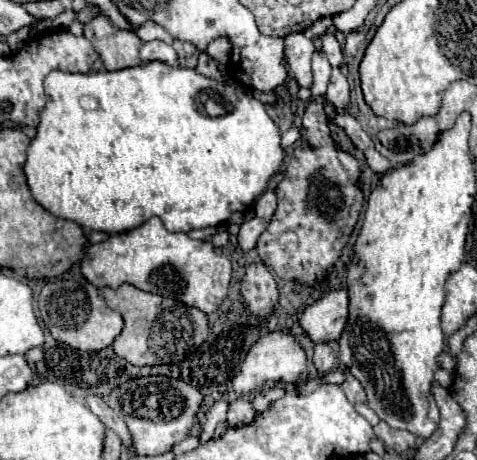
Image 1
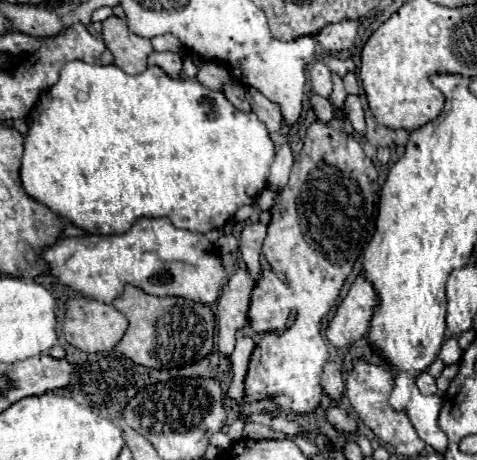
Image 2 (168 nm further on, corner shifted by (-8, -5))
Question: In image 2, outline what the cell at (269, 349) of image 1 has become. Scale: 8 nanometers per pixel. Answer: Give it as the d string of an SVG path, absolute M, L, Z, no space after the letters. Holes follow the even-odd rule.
M314 121L314 123L312 123L312 125L310 125L310 127L308 127L308 131L306 131L306 137L304 137L304 147L302 147L302 151L300 151L300 153L298 153L298 157L296 157L296 159L294 159L294 165L292 165L292 173L290 173L290 181L288 181L288 185L286 185L286 187L284 187L284 189L282 189L282 191L280 191L280 193L278 193L278 195L276 195L276 201L274 201L274 205L272 205L272 209L270 209L270 215L272 215L272 219L270 219L270 225L268 225L268 235L266 235L266 239L264 239L264 247L262 247L262 253L264 253L264 257L266 257L266 261L268 261L268 263L270 263L270 267L272 267L272 269L274 269L274 271L278 271L278 273L282 273L282 275L284 275L284 277L283 277L283 278L280 278L280 277L278 277L278 279L280 279L280 281L284 281L284 283L286 283L286 287L288 287L288 303L290 303L290 314L291 314L291 312L292 312L292 311L294 311L294 310L295 310L295 311L296 311L296 321L294 321L294 325L292 325L292 327L289 327L289 328L287 328L287 321L286 321L286 329L284 329L284 331L282 331L282 333L276 333L276 331L268 331L268 333L261 333L261 334L266 334L266 335L262 335L262 339L260 339L260 347L258 347L258 343L256 343L256 347L254 347L254 353L252 353L252 357L250 357L250 367L248 367L248 373L246 373L246 379L244 379L244 393L246 393L246 399L248 399L248 401L260 401L260 399L272 399L272 401L274 401L274 403L278 403L278 405L280 405L280 407L282 407L282 409L284 409L284 411L286 411L286 413L292 413L292 415L314 415L314 413L316 413L316 409L318 409L318 405L320 405L320 399L322 399L322 387L320 387L320 375L322 375L322 367L324 367L324 365L326 365L326 361L328 361L328 357L330 357L330 353L328 353L328 347L326 347L326 339L324 339L324 337L322 337L322 319L324 319L324 317L326 317L326 313L328 313L328 311L330 311L330 309L332 309L332 305L334 305L334 303L336 303L336 299L338 299L338 295L340 295L340 287L342 287L342 285L344 285L344 281L346 281L346 277L348 277L348 275L350 275L350 271L352 271L352 267L354 267L354 263L356 263L356 259L358 259L358 257L360 257L360 253L362 253L362 249L364 249L364 245L366 245L366 241L368 241L368 231L370 231L370 225L372 225L372 217L374 217L374 203L376 203L376 191L378 191L378 173L376 173L376 167L374 167L374 163L372 163L372 161L370 161L370 159L368 159L368 157L366 157L366 155L364 155L364 151L362 151L362 147L360 147L360 145L358 145L358 141L356 141L356 139L354 139L354 137L352 137L352 135L350 135L350 133L344 133L344 131L340 131L340 129L336 129L336 127L330 127L330 125L326 125L326 123L322 123L322 121Z

